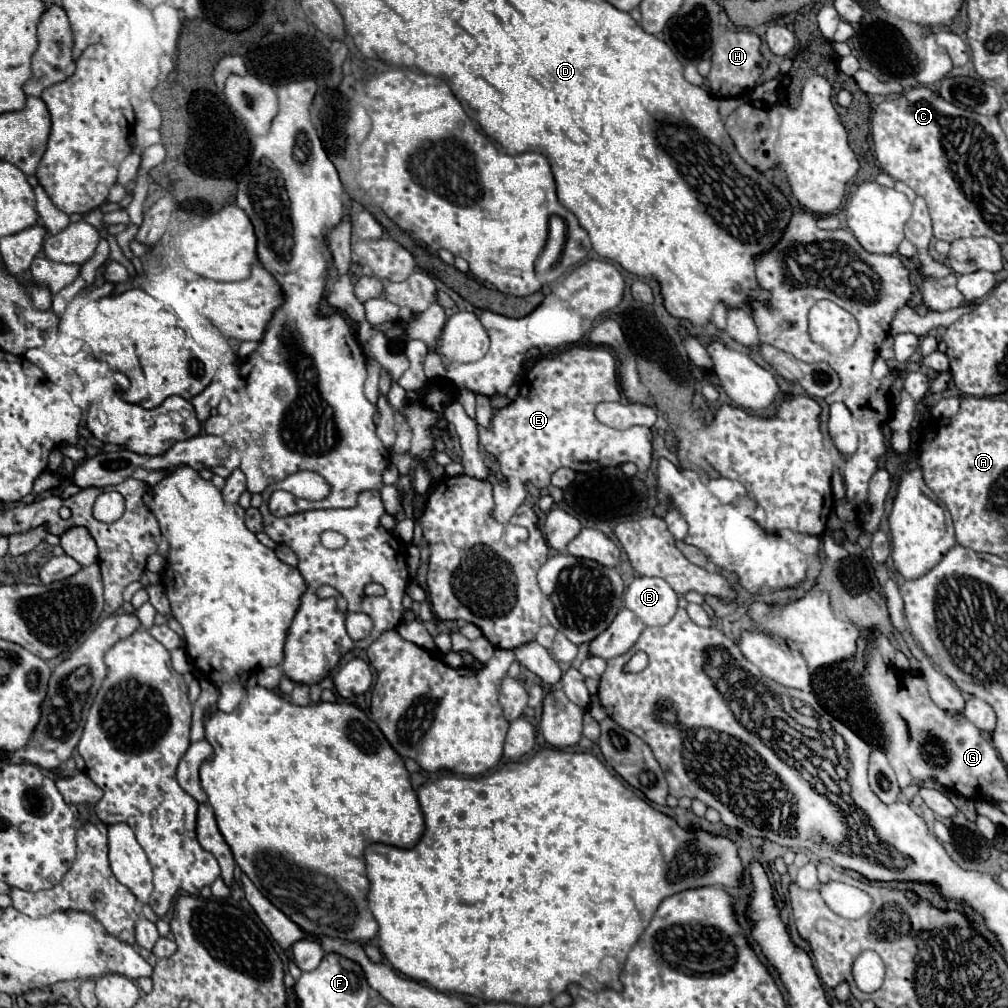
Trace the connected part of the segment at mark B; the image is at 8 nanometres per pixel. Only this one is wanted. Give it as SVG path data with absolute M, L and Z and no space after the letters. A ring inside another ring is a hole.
M637 577L625 591L625 607L631 609L643 625L665 625L671 621L673 613L677 611L677 593L671 589L671 585L661 577Z

